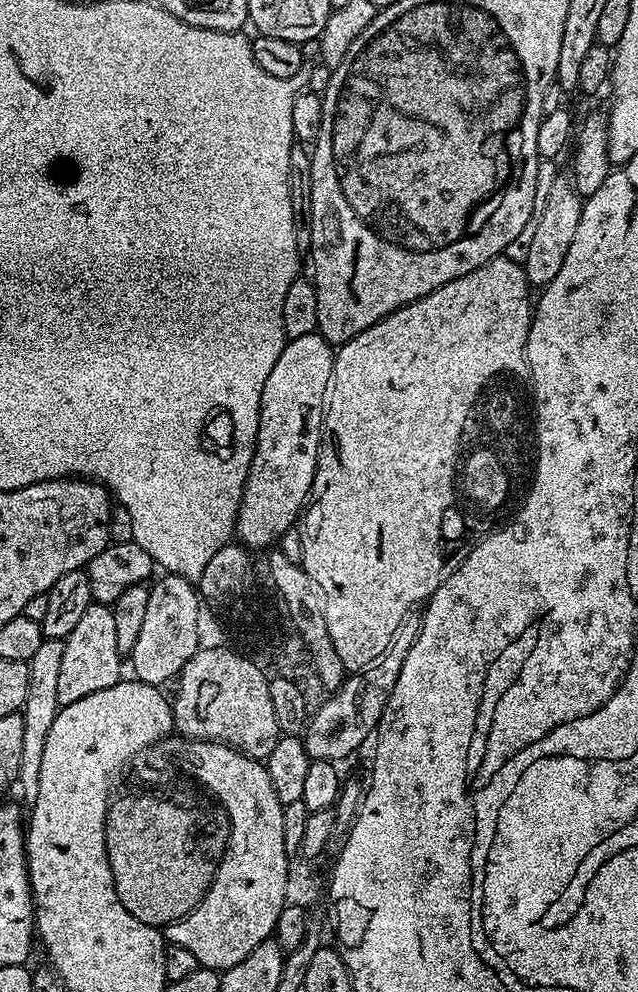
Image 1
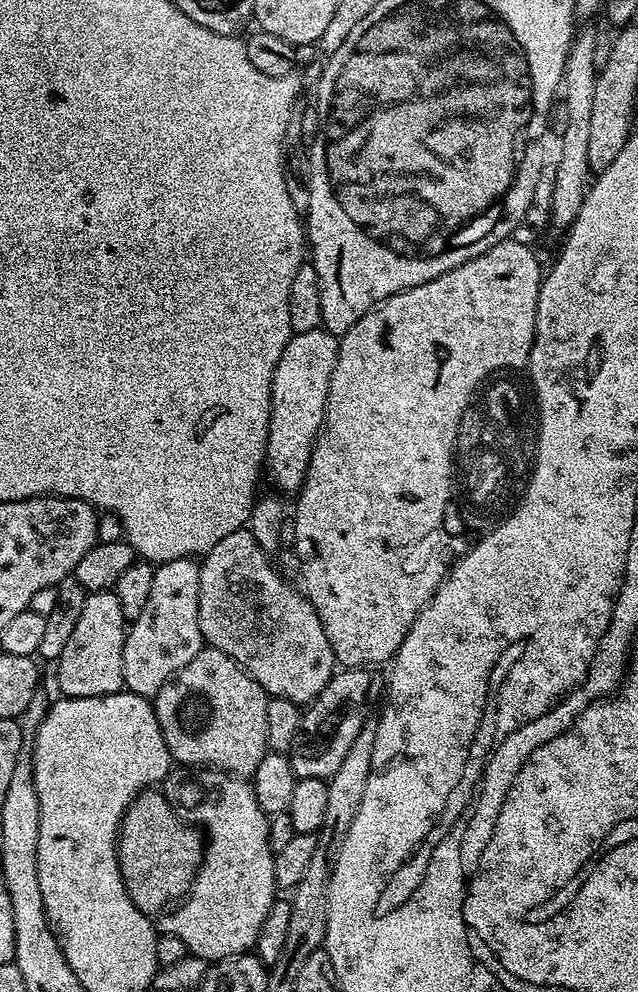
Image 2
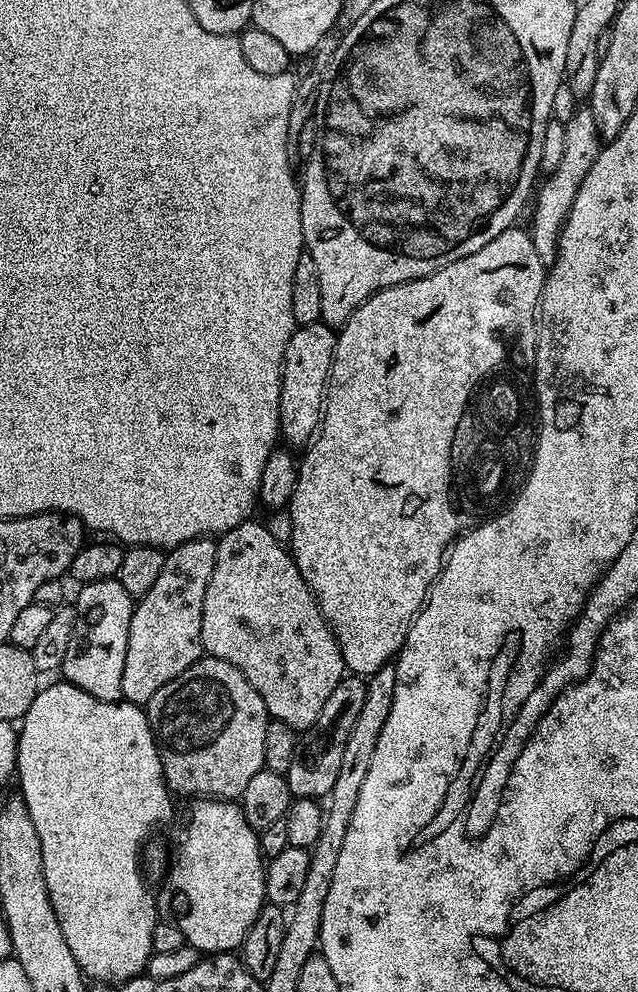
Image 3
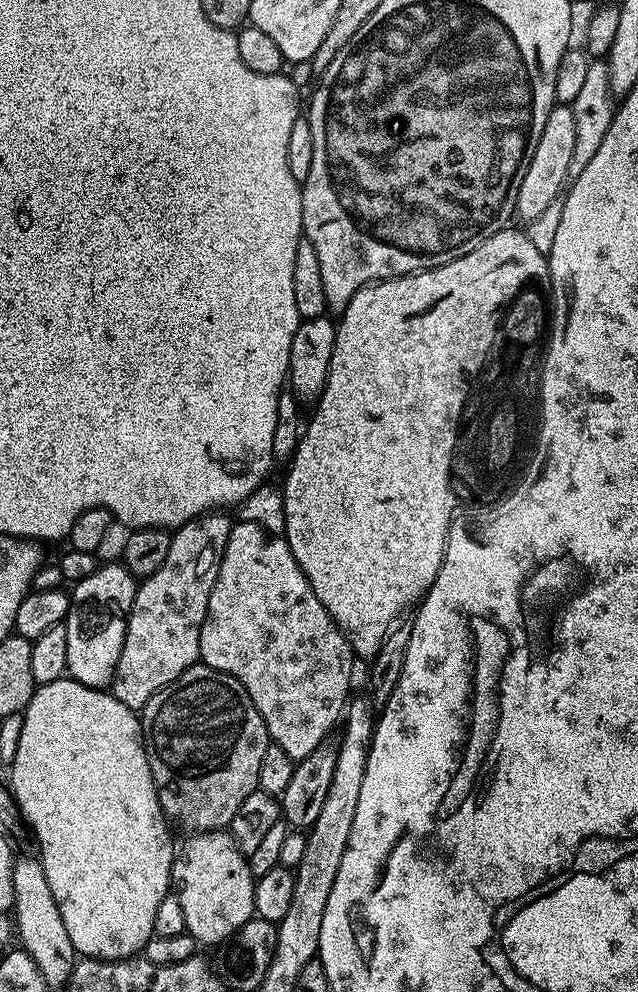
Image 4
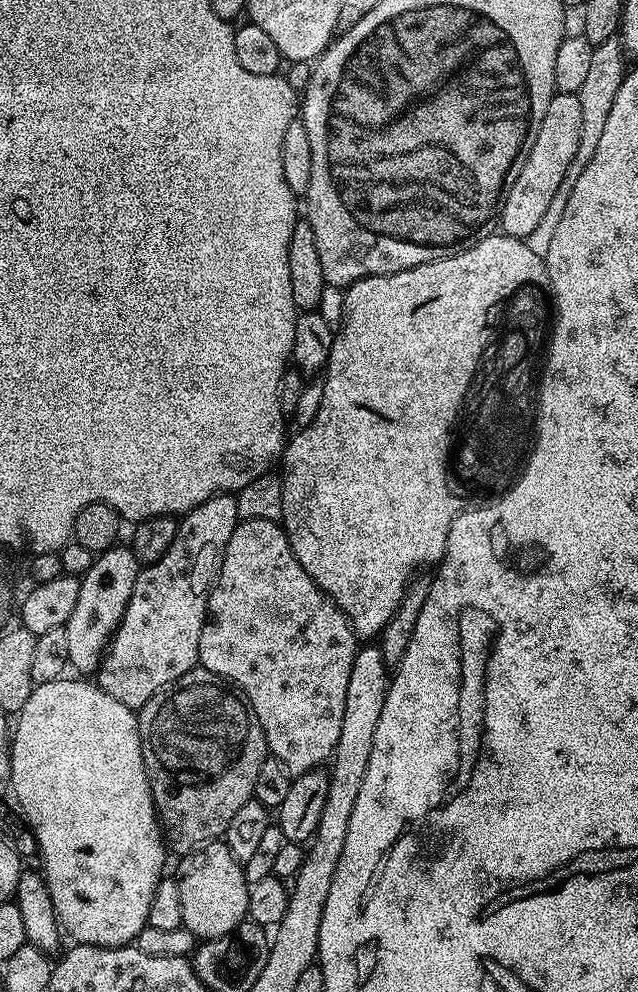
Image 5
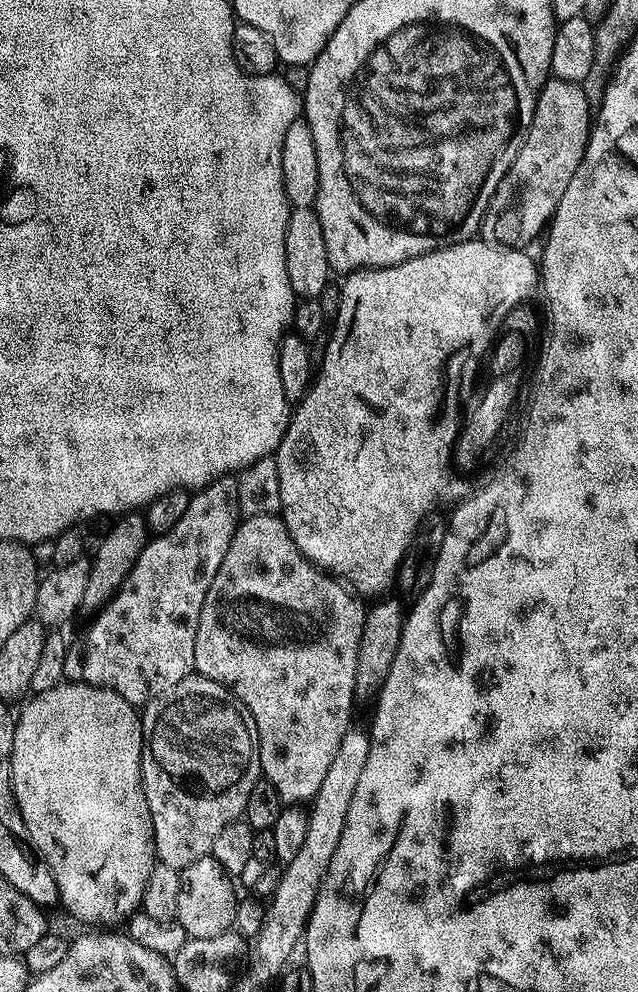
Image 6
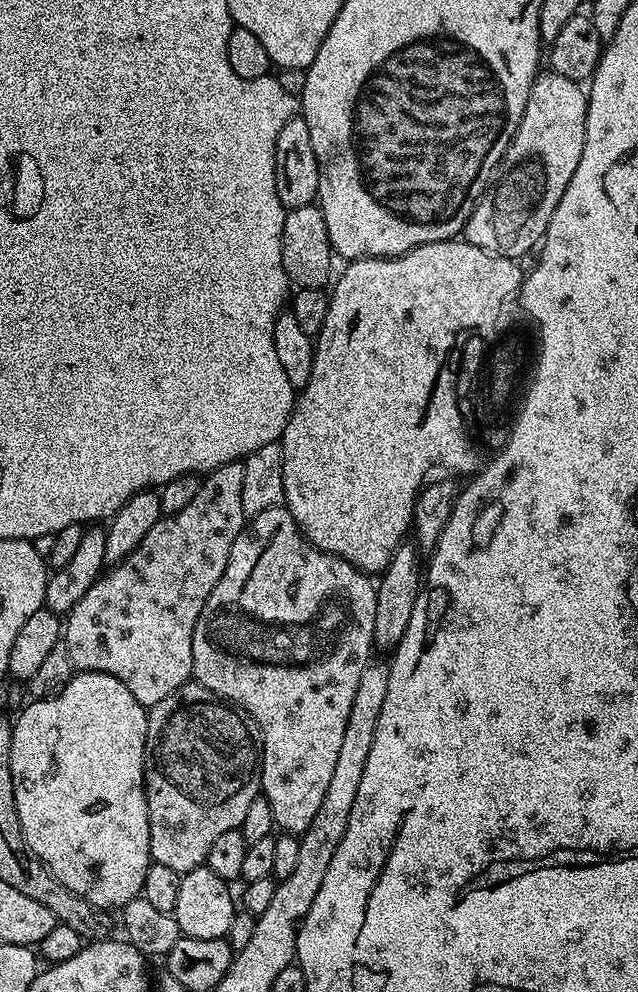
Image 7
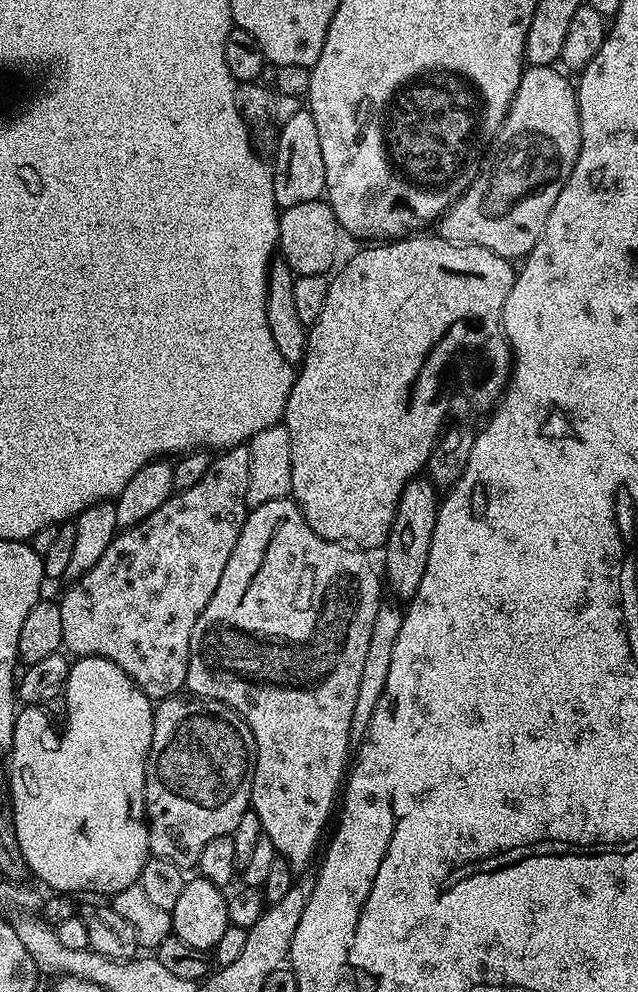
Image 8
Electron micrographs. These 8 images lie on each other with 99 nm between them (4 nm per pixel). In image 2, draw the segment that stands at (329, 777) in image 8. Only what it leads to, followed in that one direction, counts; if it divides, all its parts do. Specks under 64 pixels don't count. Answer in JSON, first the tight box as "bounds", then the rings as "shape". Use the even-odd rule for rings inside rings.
{"bounds":[198,527,337,706],"shape":[[[247,527],[226,534],[226,538],[205,552],[199,561],[198,626],[204,635],[204,644],[234,658],[234,662],[238,662],[238,666],[250,674],[269,697],[286,698],[308,706],[337,671],[336,655],[307,595],[299,587],[291,588],[272,564],[275,564],[273,557],[264,553]]]}

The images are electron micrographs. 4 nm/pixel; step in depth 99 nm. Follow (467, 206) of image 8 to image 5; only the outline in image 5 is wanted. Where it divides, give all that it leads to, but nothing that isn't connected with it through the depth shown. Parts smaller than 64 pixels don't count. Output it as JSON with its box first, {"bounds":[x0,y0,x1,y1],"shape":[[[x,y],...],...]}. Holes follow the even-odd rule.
{"bounds":[498,93,582,238],"shape":[[[576,93],[553,94],[550,106],[546,106],[546,114],[542,114],[534,146],[530,146],[526,162],[522,162],[518,174],[512,177],[500,205],[498,228],[503,235],[527,238],[538,227],[538,221],[550,207],[558,186],[562,186],[562,178],[566,178],[566,169],[570,162],[574,162],[574,153],[578,150],[578,134],[581,130],[582,106],[578,103]]]}

